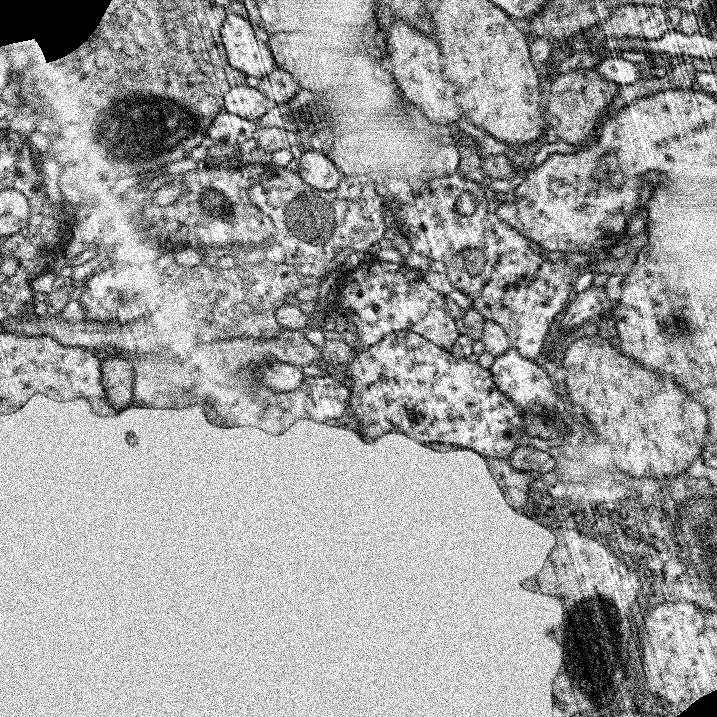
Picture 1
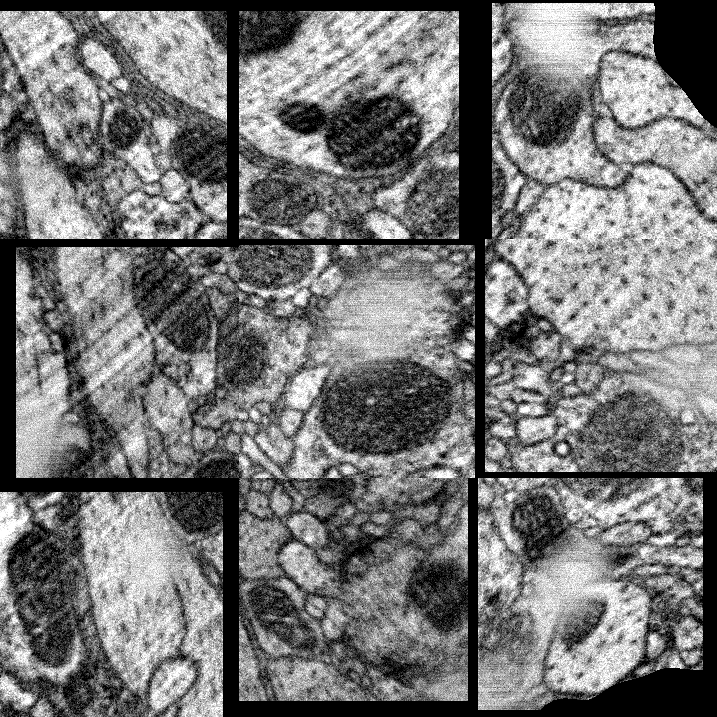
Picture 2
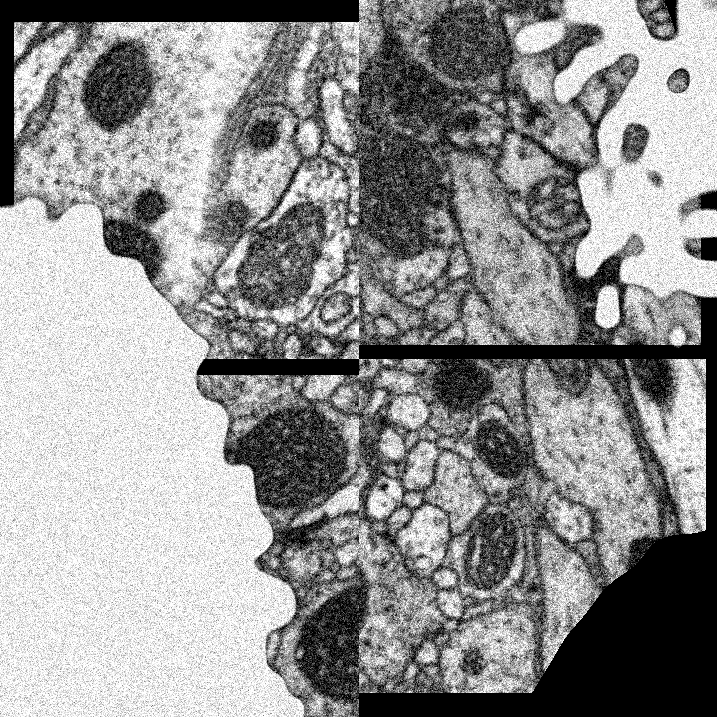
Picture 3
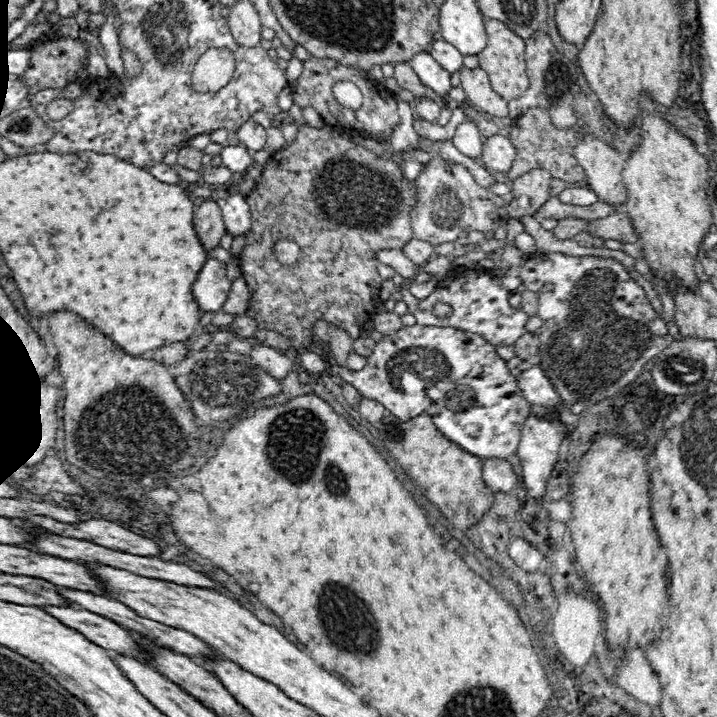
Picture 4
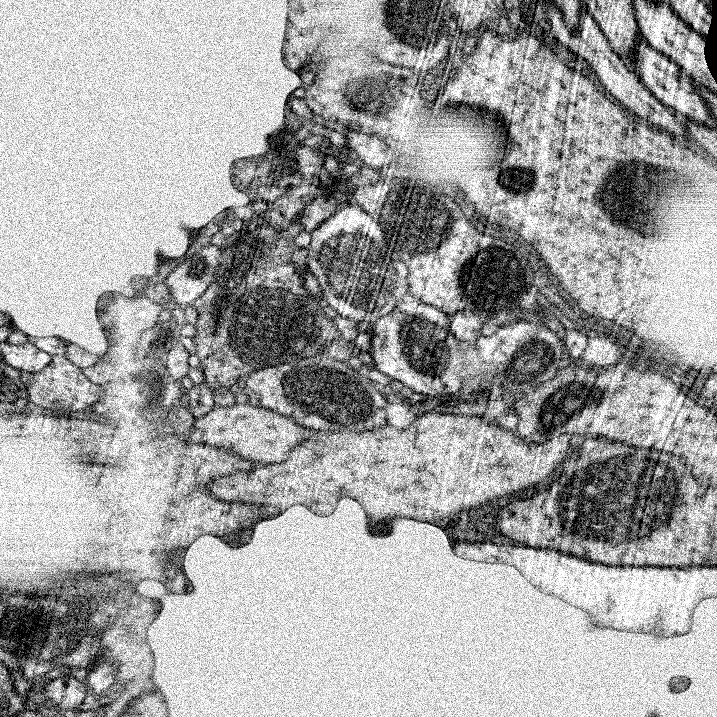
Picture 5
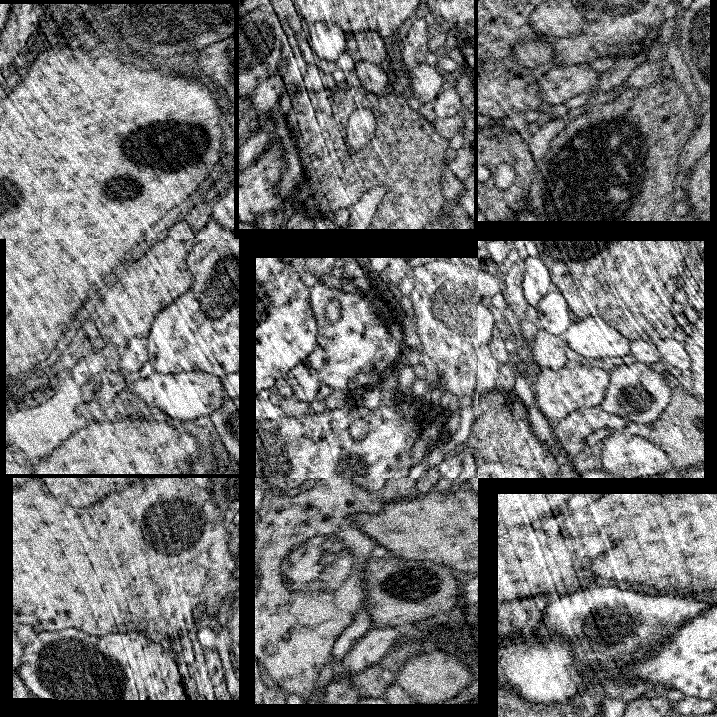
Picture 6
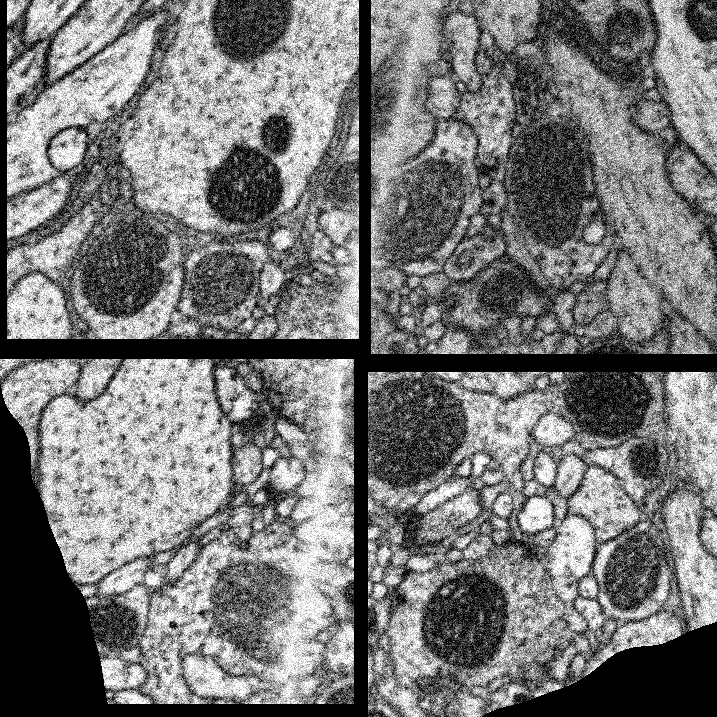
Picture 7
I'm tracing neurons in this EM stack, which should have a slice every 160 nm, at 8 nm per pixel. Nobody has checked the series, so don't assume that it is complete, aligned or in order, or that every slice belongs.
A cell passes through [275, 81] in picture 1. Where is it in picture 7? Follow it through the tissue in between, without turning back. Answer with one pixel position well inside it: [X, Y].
[570, 474]

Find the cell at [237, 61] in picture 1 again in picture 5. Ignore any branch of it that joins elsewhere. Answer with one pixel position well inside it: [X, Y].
[25, 358]

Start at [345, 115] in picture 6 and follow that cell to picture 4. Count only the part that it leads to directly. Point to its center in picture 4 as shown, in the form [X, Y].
[333, 199]

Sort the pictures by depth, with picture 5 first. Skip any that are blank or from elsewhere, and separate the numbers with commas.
5, 2, 7, 3, 4, 6, 1

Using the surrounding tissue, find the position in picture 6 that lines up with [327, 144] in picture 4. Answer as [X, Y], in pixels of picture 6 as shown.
[455, 167]

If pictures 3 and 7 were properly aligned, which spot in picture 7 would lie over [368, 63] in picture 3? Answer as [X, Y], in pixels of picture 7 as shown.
[530, 48]

